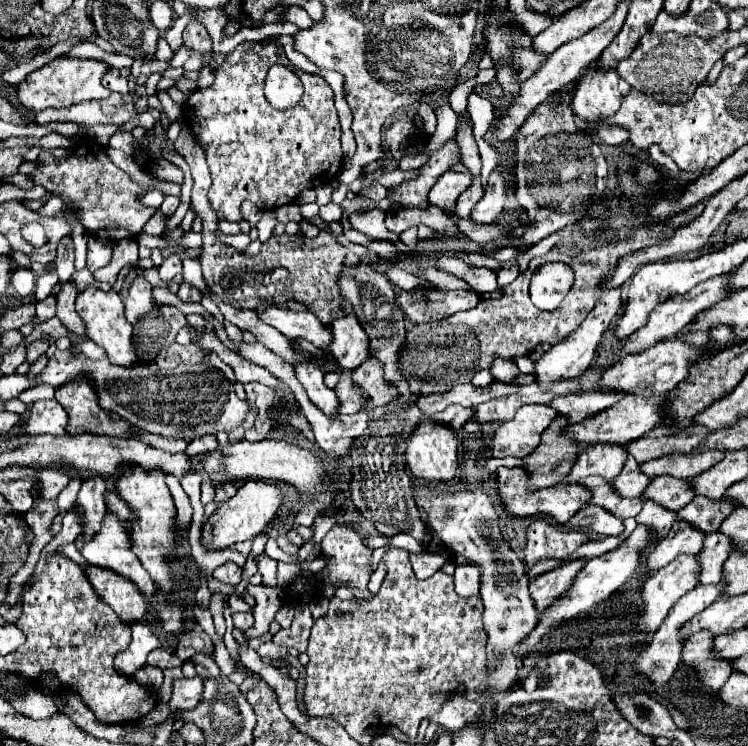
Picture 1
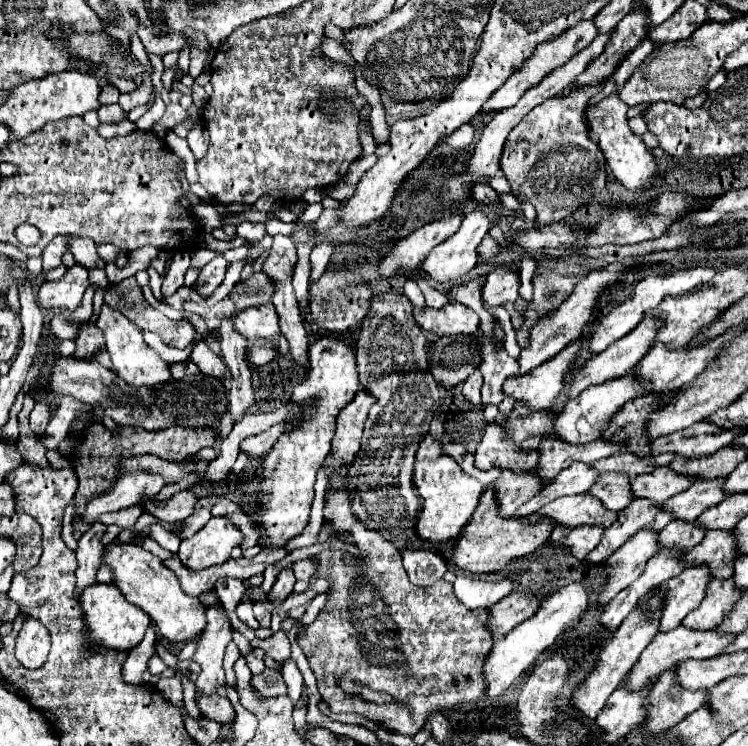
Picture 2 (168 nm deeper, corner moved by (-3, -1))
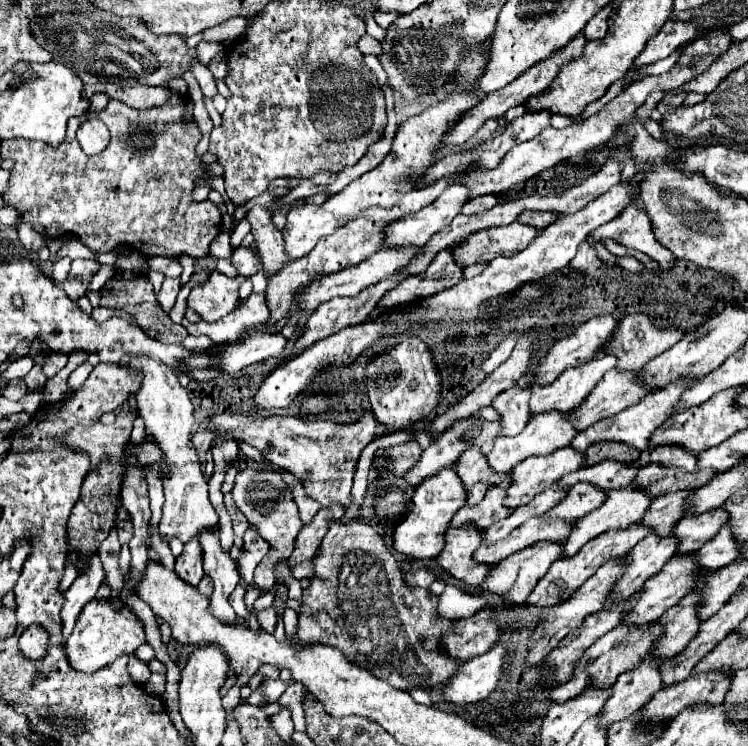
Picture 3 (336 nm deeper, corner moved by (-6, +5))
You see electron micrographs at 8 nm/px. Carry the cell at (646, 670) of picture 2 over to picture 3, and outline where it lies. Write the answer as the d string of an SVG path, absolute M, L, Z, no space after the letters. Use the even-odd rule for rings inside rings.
M644 659L632 671L618 677L612 687L612 695L600 713L600 727L608 729L616 721L628 719L636 709L640 709L656 691L662 689L658 665L660 659Z

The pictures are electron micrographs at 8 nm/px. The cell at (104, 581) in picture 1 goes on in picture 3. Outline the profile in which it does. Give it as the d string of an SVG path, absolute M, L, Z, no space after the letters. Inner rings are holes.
M94 599L84 607L72 635L66 639L66 657L76 671L94 673L110 665L116 657L134 653L142 643L146 643L144 623L128 607L124 607L122 611L114 611L110 601L100 603Z

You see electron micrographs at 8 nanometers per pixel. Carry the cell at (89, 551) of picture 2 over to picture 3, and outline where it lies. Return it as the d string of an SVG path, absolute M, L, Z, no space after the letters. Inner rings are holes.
M92 555L90 561L88 561L88 569L84 573L80 573L76 577L76 581L72 583L72 587L64 593L66 601L64 601L64 607L60 611L60 617L62 617L62 637L64 639L70 637L78 615L82 613L84 605L94 599L94 595L96 595L98 587L102 585L102 581L104 581L102 561L100 561L98 555Z

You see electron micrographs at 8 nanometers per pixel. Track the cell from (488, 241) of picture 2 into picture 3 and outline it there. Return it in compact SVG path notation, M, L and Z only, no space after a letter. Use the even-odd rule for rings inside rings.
M514 221L504 227L492 227L472 233L460 243L460 247L452 251L452 255L456 255L460 267L468 267L474 263L490 263L500 255L512 257L524 251L524 247L528 247L528 243L536 235L538 229Z

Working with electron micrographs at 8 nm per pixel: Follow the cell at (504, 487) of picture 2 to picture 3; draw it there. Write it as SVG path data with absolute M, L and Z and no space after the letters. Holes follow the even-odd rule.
M500 487L488 489L488 495L476 505L476 507L462 507L448 527L462 527L462 525L474 525L476 529L490 527L492 523L504 519L510 511L504 507L506 491Z

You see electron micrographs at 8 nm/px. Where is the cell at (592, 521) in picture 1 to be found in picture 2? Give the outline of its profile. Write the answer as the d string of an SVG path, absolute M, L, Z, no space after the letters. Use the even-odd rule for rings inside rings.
M557 525L551 533L551 545L559 545L569 549L577 559L585 559L595 545L601 541L601 525L581 525L577 529L565 529L563 525Z

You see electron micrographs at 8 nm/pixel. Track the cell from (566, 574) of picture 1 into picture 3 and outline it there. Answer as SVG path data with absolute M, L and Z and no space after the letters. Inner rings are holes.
M482 609L468 619L460 619L454 623L448 635L440 635L440 645L448 655L460 659L460 663L486 653L500 639L500 631L496 625L496 611Z

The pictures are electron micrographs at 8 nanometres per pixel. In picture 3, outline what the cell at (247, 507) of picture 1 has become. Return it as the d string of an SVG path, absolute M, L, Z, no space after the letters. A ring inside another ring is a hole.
M192 539L190 543L184 545L182 555L176 559L174 571L176 571L176 575L180 579L184 579L186 583L190 583L192 587L196 587L200 583L200 579L204 577L204 569L202 569L200 543L196 539Z

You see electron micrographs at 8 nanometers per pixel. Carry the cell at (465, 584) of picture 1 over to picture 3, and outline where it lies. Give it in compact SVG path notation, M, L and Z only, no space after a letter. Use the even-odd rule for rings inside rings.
M446 585L444 593L438 599L436 615L440 615L440 619L456 621L456 619L472 617L484 605L486 605L484 595L468 595L468 593L462 593L460 589L456 589L454 585Z

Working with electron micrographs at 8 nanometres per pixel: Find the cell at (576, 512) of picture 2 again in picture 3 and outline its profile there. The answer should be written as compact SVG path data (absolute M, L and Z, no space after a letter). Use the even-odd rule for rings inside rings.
M544 515L528 519L528 523L520 525L516 531L512 531L506 539L498 541L496 545L488 547L488 545L480 545L474 551L474 559L478 563L488 563L488 565L496 565L500 559L506 559L512 553L518 553L522 549L528 549L536 543L558 543L562 541L568 531L572 531L570 527L572 523L560 521L560 519L544 519Z

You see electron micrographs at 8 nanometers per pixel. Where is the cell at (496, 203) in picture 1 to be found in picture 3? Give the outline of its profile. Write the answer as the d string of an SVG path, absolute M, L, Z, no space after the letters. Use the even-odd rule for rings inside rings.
M452 247L444 249L436 255L436 259L430 263L430 267L416 277L406 279L400 283L396 289L388 291L376 305L376 313L388 313L390 309L410 305L422 297L436 295L438 291L444 291L456 283L460 283L462 277L462 267L456 265L452 259Z

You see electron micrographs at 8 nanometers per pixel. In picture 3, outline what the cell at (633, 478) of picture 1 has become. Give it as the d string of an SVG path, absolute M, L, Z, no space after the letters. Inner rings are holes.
M578 483L566 493L566 497L556 507L552 507L552 511L546 513L546 517L576 521L600 507L600 503L604 503L604 491L586 483Z

